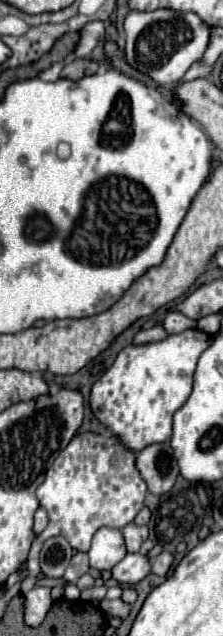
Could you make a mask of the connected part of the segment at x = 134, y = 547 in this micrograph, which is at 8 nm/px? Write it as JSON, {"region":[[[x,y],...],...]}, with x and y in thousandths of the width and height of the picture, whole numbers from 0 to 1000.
{"region":[[[574,822],[547,832],[547,841],[556,841],[556,851],[565,851],[574,869],[610,869],[628,863],[628,857],[664,847],[664,829],[628,829],[610,822]]]}

